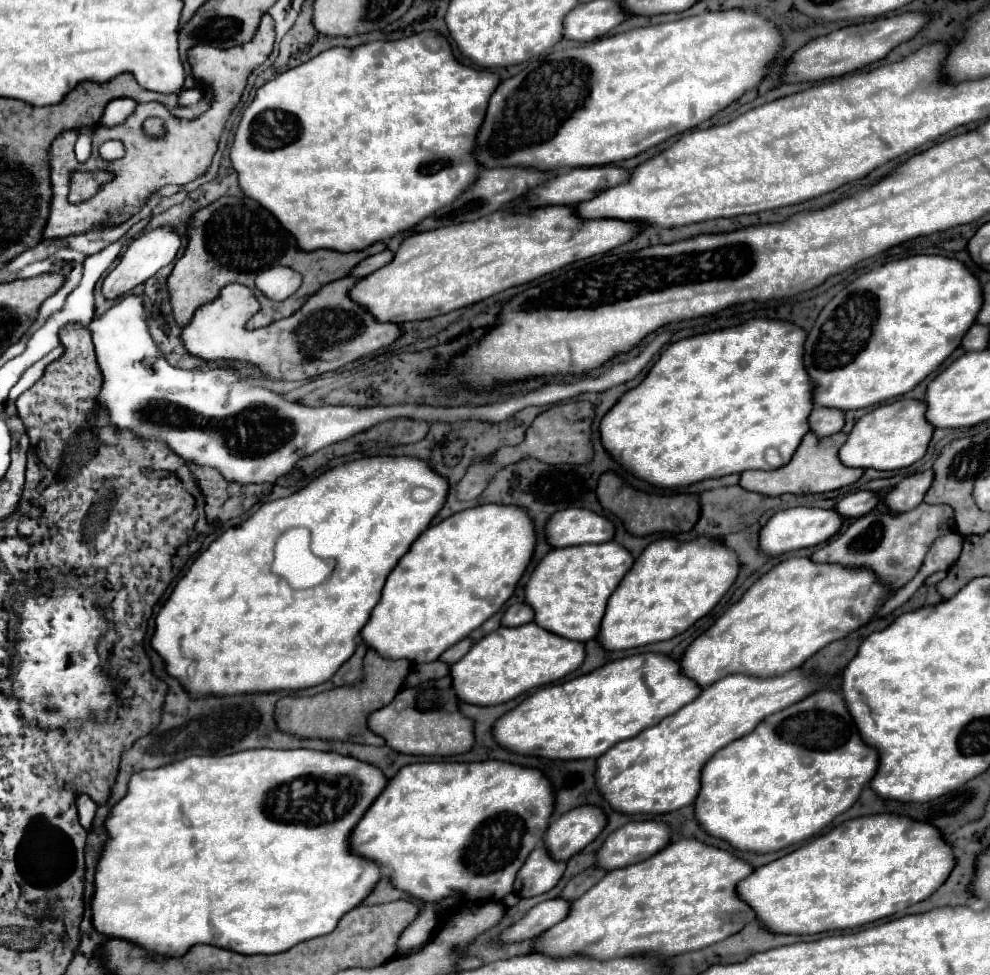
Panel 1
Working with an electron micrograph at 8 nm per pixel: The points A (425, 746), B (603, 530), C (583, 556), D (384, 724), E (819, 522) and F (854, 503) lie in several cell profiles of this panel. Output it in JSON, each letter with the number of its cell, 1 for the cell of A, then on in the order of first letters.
{"A":1,"B":2,"C":3,"D":1,"E":4,"F":5}

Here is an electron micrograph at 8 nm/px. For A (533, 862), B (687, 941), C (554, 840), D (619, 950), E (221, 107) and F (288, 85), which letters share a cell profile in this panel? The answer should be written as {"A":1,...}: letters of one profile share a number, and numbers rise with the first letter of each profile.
{"A":1,"B":2,"C":3,"D":2,"E":4,"F":5}

